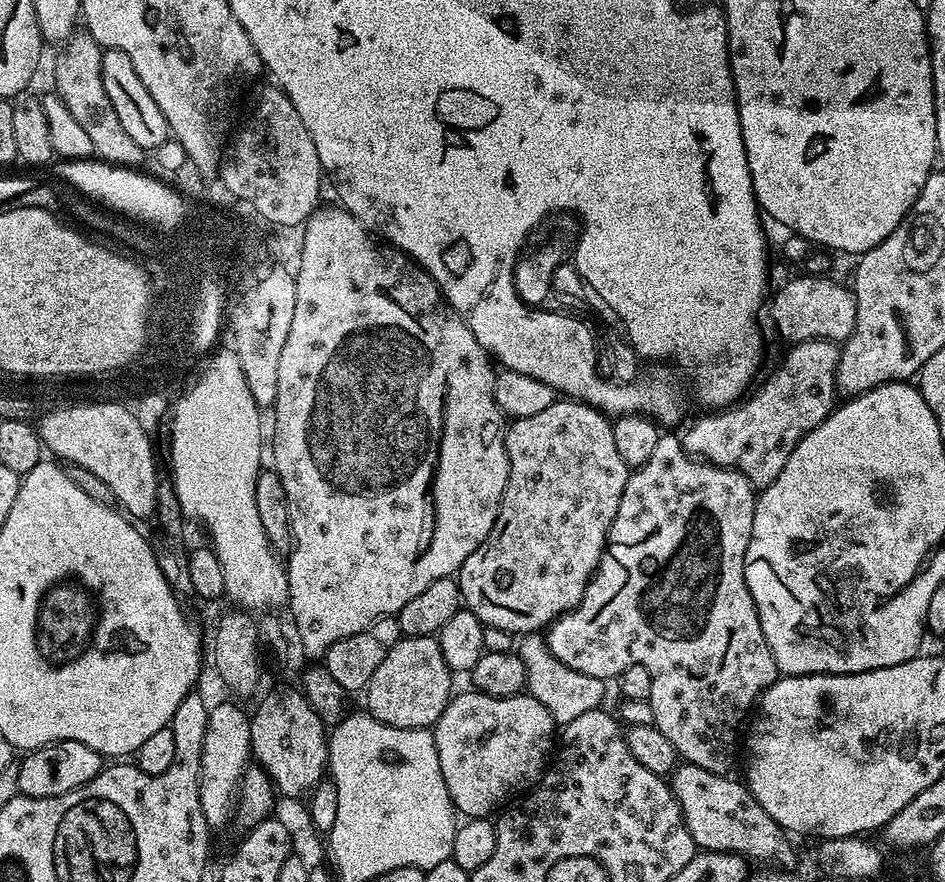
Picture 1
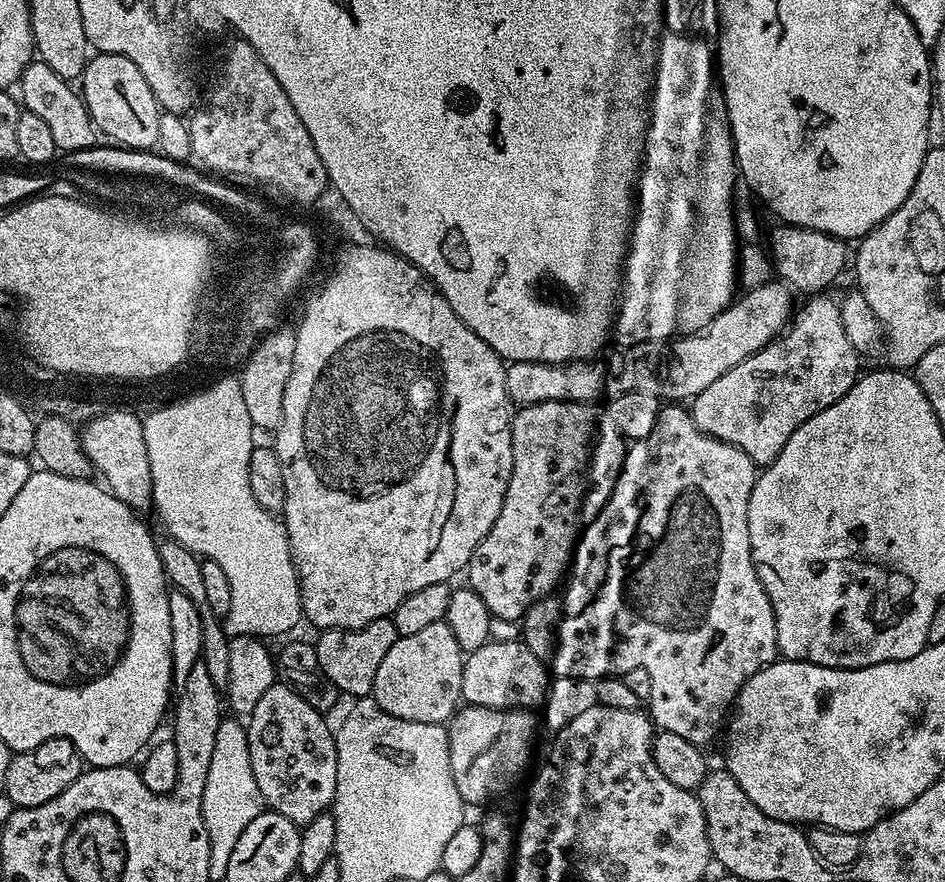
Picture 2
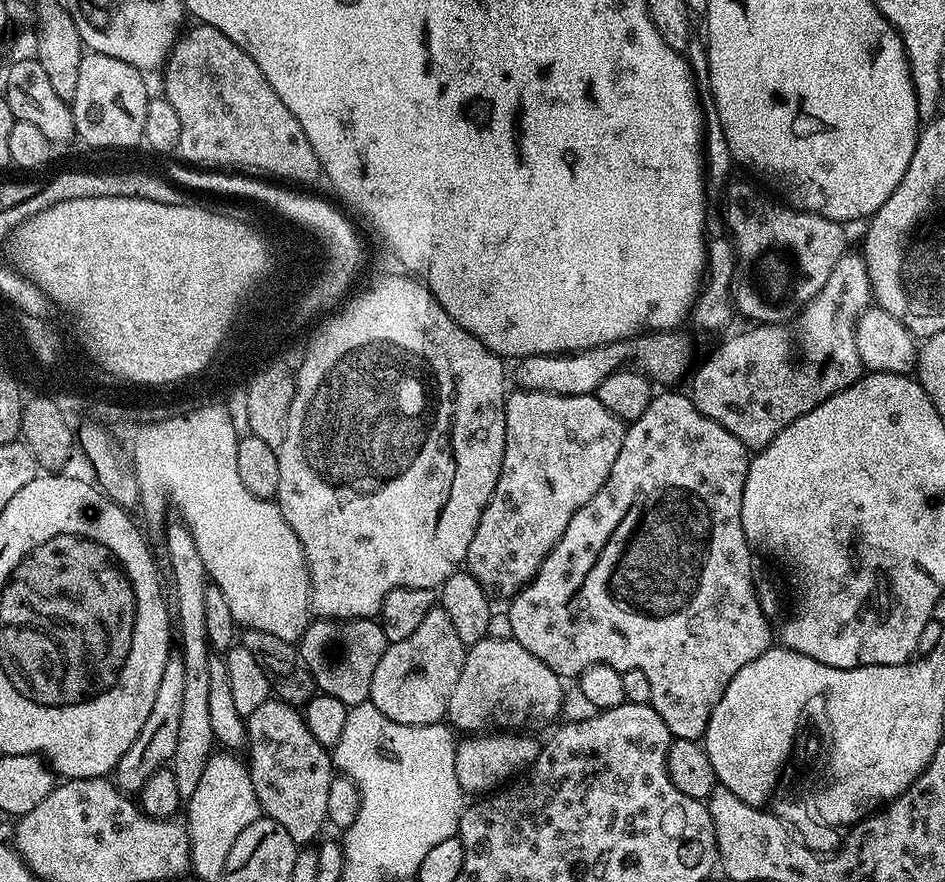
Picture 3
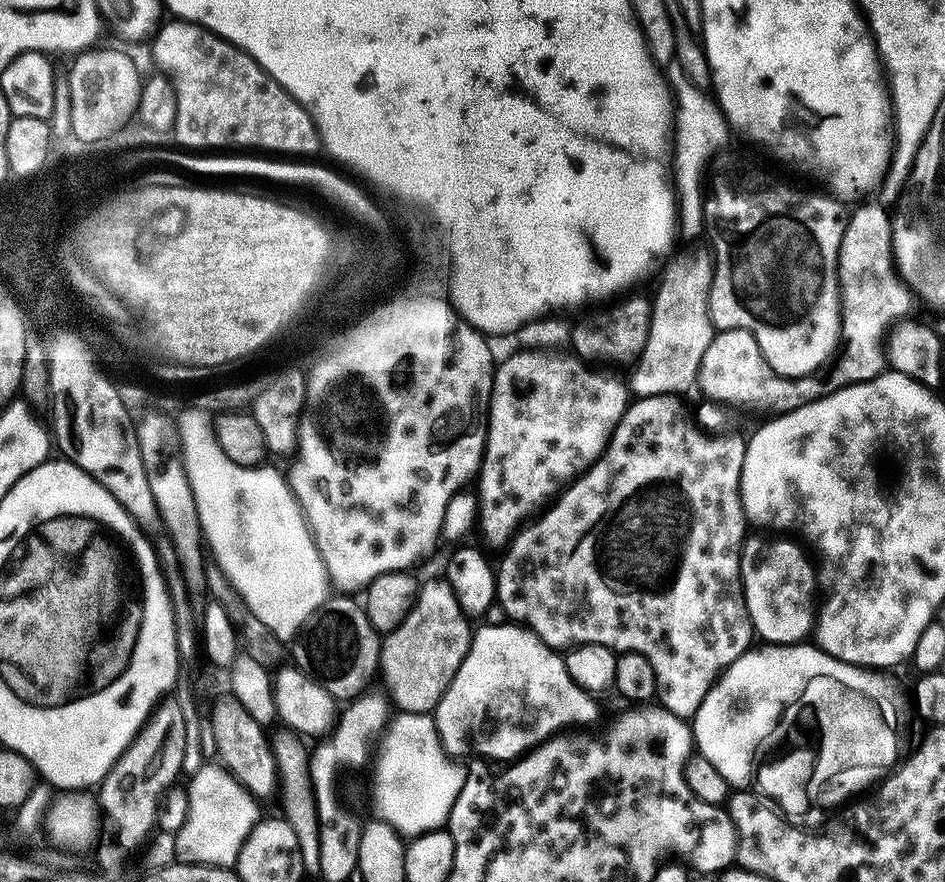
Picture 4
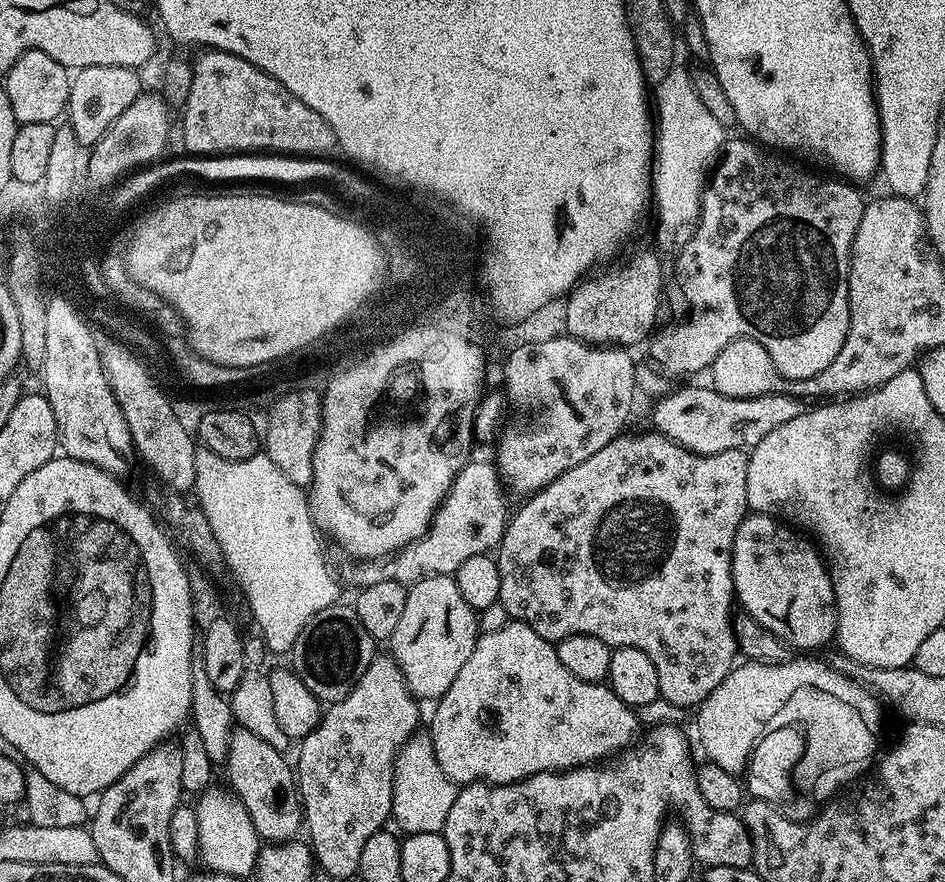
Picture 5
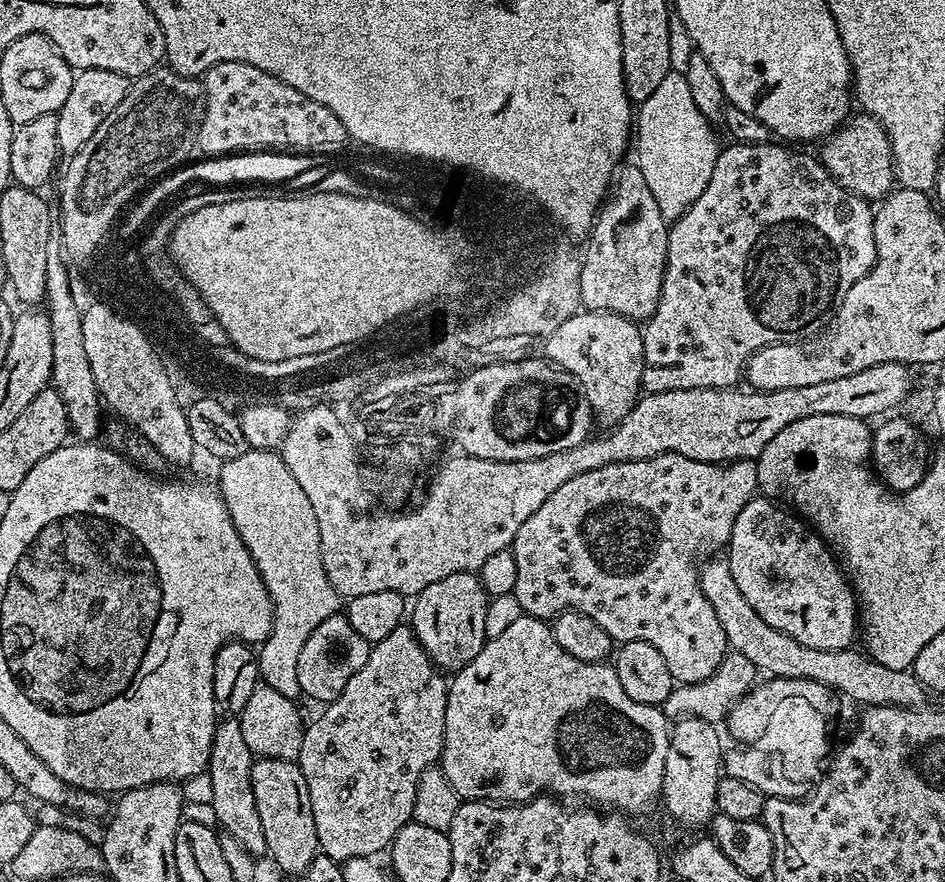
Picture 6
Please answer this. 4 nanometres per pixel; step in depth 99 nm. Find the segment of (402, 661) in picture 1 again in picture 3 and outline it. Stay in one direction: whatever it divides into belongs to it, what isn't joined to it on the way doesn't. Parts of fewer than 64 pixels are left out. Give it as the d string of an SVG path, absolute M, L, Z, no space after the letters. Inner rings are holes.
M443 606L432 608L422 626L410 634L410 638L402 638L389 643L384 657L378 662L378 670L372 683L371 703L386 714L394 722L403 724L438 724L447 717L448 703L454 694L454 686L458 686L458 678L462 678L466 640L460 636L455 620Z

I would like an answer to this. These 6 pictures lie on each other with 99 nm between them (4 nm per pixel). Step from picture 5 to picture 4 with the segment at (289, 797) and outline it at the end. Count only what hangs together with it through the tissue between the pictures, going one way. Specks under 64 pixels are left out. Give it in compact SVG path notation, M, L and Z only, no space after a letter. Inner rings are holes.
M224 691L212 706L212 721L210 727L214 732L216 743L215 755L219 763L231 772L238 783L243 784L253 796L263 798L277 791L277 770L275 754L272 753L269 733L265 725L254 722L246 708L238 702L231 691ZM266 732L266 733L264 733ZM220 756L220 757L219 757Z

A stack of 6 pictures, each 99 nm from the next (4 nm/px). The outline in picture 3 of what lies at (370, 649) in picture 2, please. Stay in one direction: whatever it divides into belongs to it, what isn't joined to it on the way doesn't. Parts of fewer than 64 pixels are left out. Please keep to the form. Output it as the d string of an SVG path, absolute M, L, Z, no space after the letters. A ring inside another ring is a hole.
M316 618L309 623L308 629L298 641L298 652L305 668L310 670L312 680L321 693L341 699L349 706L363 704L371 697L374 674L378 670L378 662L384 657L390 641L383 627L375 619L367 620L329 620Z

